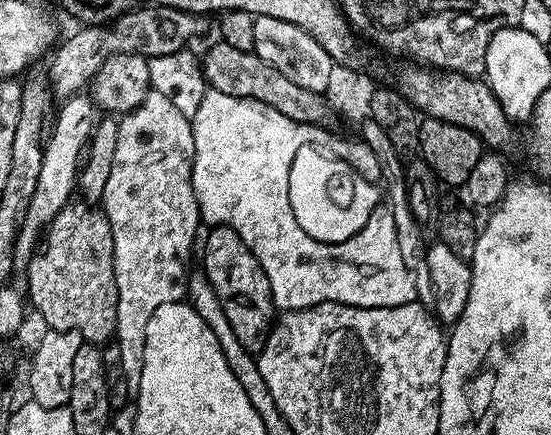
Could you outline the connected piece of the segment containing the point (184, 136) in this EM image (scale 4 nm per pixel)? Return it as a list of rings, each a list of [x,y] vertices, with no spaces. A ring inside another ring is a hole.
[[[151,90],[148,97],[134,111],[127,111],[118,119],[116,157],[112,157],[112,173],[100,200],[100,210],[108,217],[112,229],[112,253],[116,273],[116,329],[114,339],[120,353],[124,386],[130,393],[137,392],[140,373],[144,369],[144,337],[152,313],[160,305],[180,303],[187,298],[186,281],[190,254],[195,254],[194,238],[198,235],[200,220],[192,189],[192,161],[194,142],[190,119],[186,118],[163,94]]]

